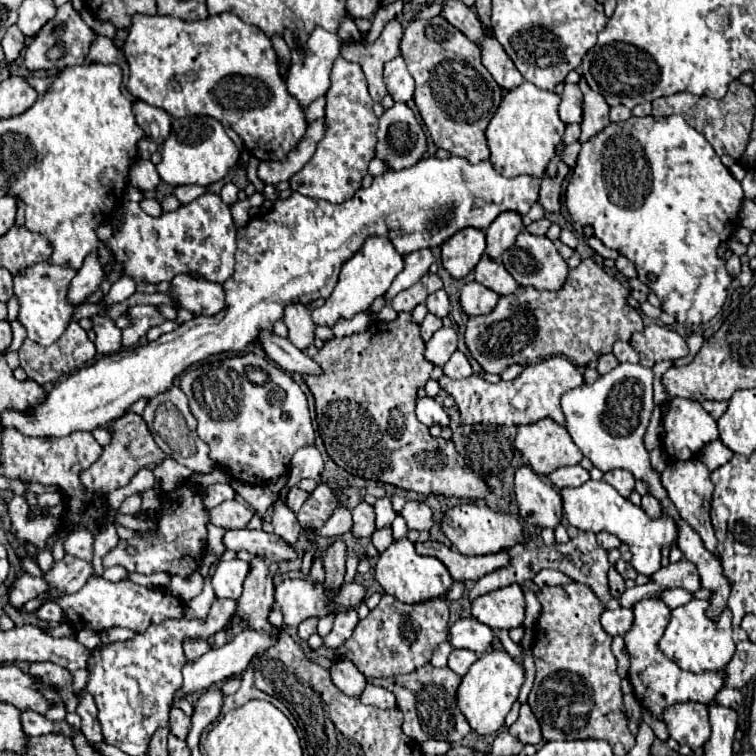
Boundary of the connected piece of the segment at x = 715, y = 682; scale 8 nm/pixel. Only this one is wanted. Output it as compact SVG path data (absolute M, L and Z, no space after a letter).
M647 598L641 600L633 606L633 626L625 634L625 646L631 658L631 668L629 668L629 682L633 686L633 694L637 702L655 718L663 720L663 712L669 706L675 704L685 704L685 702L701 702L707 704L713 700L713 696L725 686L725 670L715 670L715 672L685 672L681 670L673 660L669 660L661 650L659 650L659 638L663 636L669 620L671 620L671 610L667 604L659 598Z

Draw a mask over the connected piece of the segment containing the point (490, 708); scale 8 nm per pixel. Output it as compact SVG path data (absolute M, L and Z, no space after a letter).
M505 648L485 652L477 658L477 662L471 664L469 672L463 676L463 682L457 690L457 702L465 718L469 720L471 728L477 734L495 734L511 710L511 706L517 700L519 688L525 680L525 668L521 662L517 662Z

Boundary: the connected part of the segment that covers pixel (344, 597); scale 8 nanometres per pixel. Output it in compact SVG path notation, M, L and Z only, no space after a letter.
M283 580L275 588L275 608L283 612L285 624L291 628L297 628L307 618L323 618L327 614L341 614L341 612L357 610L363 600L365 600L365 586L357 582L341 584L337 592L329 592L323 586L323 582L311 582L311 580Z

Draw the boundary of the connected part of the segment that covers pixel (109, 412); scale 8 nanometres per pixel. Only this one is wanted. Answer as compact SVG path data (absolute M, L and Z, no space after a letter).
M451 156L447 160L439 158L423 158L415 166L399 172L385 172L373 178L369 188L357 190L355 198L343 204L329 204L323 200L315 200L293 192L291 198L277 198L273 204L273 212L269 210L261 218L253 218L245 228L237 232L237 252L235 252L235 272L225 282L227 288L227 304L225 308L211 318L193 318L181 324L175 332L159 336L155 342L147 342L143 346L135 346L129 350L121 350L117 354L103 356L89 366L83 366L61 378L45 396L43 402L31 406L25 412L19 410L3 410L1 424L5 428L17 428L25 436L69 436L79 430L95 430L99 426L111 424L127 412L127 408L139 398L153 398L155 394L171 388L177 374L181 374L187 366L209 358L219 352L239 352L249 342L257 340L259 330L271 330L277 318L283 318L283 306L291 302L309 304L317 298L327 298L339 280L339 270L359 246L363 246L367 236L383 234L389 236L395 248L401 254L411 254L421 248L441 246L447 238L451 238L457 230L465 226L473 226L479 230L487 230L489 224L505 210L515 210L519 214L527 214L529 206L539 200L541 178L537 176L517 176L505 178L501 176L489 160L479 164L471 164L461 156Z

